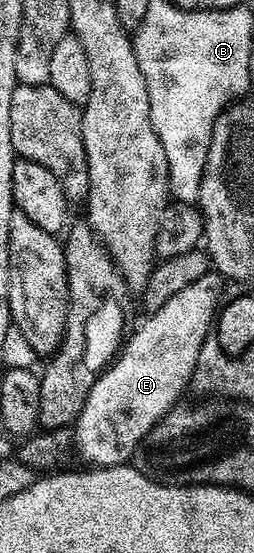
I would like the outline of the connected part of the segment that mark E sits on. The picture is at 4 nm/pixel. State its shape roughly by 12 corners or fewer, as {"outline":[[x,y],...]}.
{"outline":[[204,274],[128,335],[71,438],[124,466],[182,401],[223,297]]}

